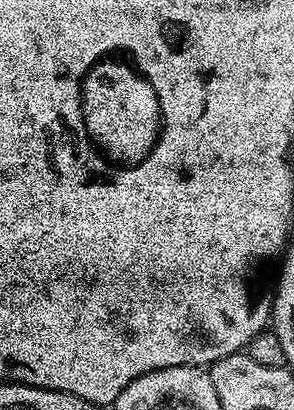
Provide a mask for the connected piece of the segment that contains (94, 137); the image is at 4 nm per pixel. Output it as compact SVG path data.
M115 59L97 62L82 82L82 127L89 140L110 161L123 166L137 165L153 149L160 134L158 94L130 63Z

